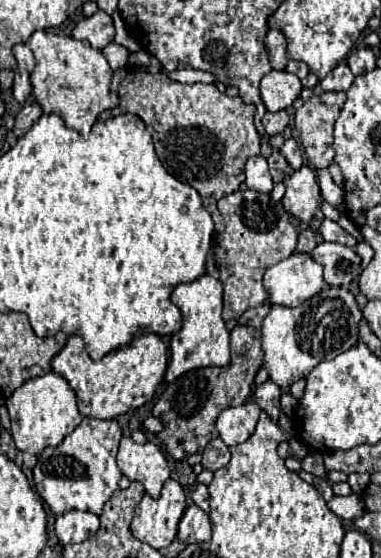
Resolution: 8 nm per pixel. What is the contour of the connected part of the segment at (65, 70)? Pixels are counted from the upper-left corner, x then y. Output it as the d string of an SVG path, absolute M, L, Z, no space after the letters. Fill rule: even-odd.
M34 32L28 40L34 52L36 66L30 76L32 94L46 114L58 114L64 124L76 132L88 134L98 114L119 105L119 97L110 97L113 71L100 50L94 50L84 40L58 36L54 32Z

